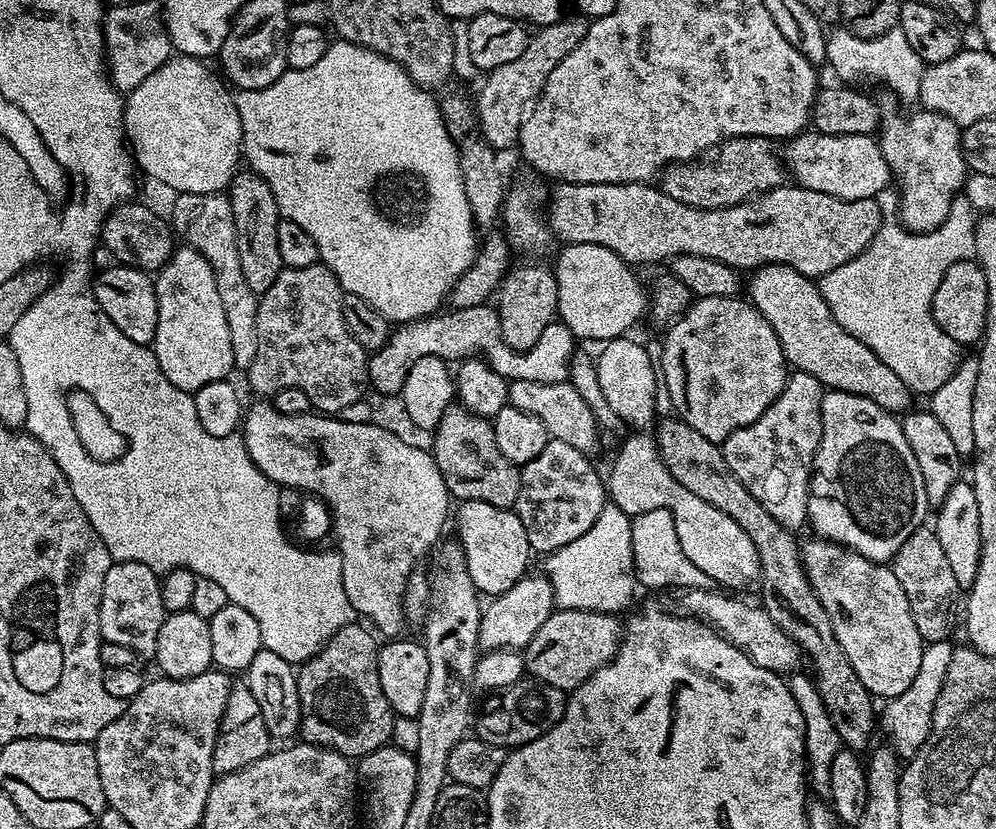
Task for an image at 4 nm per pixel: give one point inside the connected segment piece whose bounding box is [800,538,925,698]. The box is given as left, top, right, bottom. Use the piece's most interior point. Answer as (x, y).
(867, 606)

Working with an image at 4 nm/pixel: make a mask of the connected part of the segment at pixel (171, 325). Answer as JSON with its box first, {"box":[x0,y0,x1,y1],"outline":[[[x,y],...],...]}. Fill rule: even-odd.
{"box":[150,247,236,394],"outline":[[[177,247],[164,267],[155,273],[154,294],[158,298],[158,330],[152,336],[150,347],[153,354],[158,358],[158,366],[162,366],[162,374],[166,374],[166,378],[170,378],[170,382],[174,382],[174,386],[178,386],[178,390],[193,394],[202,386],[206,386],[206,382],[229,379],[233,375],[231,372],[234,372],[236,368],[234,349],[230,346],[230,326],[226,326],[226,310],[222,310],[222,297],[218,295],[218,282],[214,282],[214,270],[210,270],[210,262],[206,262],[206,258],[196,248]]]}

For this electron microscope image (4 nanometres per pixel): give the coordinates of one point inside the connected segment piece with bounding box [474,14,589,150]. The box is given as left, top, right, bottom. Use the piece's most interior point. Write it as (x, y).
(508, 93)

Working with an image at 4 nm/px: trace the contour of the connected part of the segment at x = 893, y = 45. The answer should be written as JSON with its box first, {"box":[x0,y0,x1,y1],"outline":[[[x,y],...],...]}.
{"box":[827,26,926,97],"outline":[[[898,26],[891,28],[878,38],[858,38],[853,32],[839,30],[828,36],[827,67],[836,71],[837,81],[856,82],[852,80],[877,80],[885,84],[896,96],[919,97],[920,83],[926,67],[922,58],[914,54],[914,46],[906,42],[906,34]]]}

